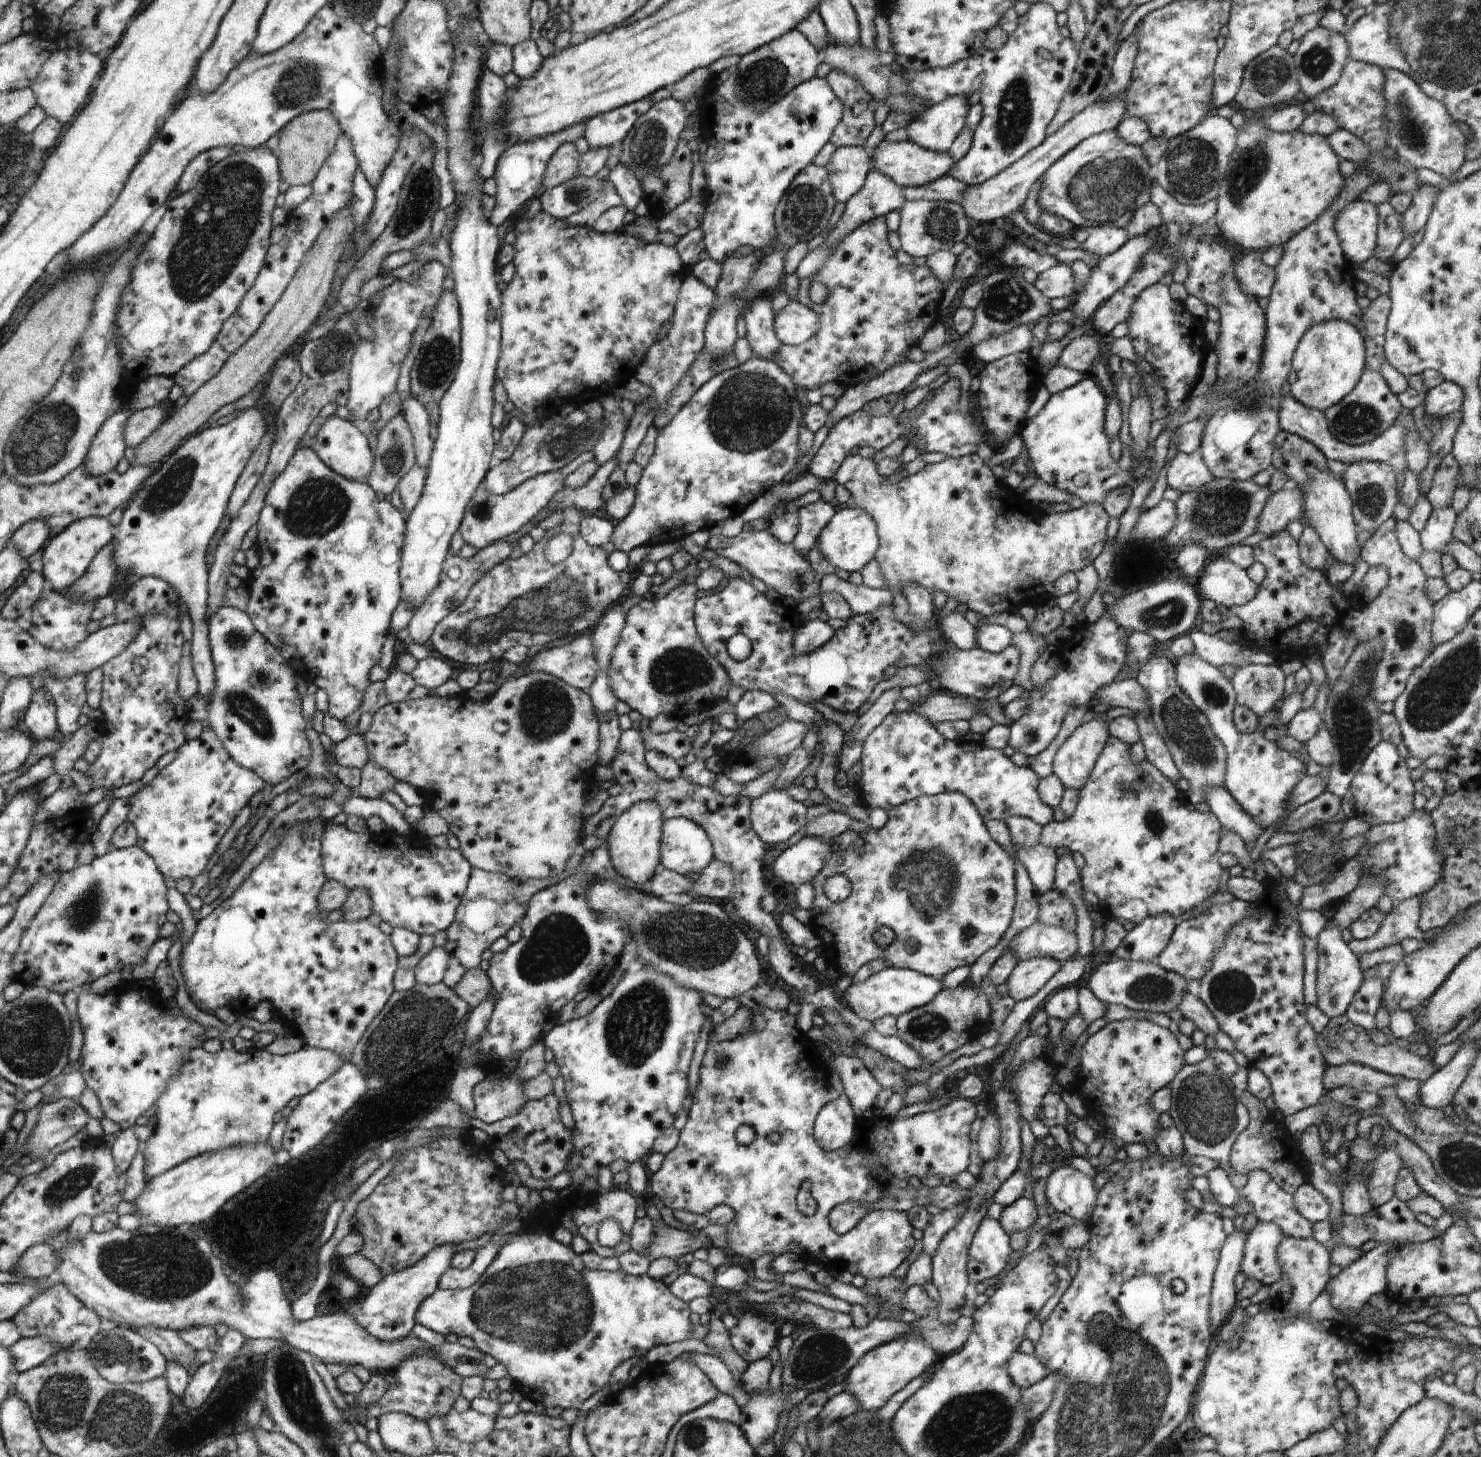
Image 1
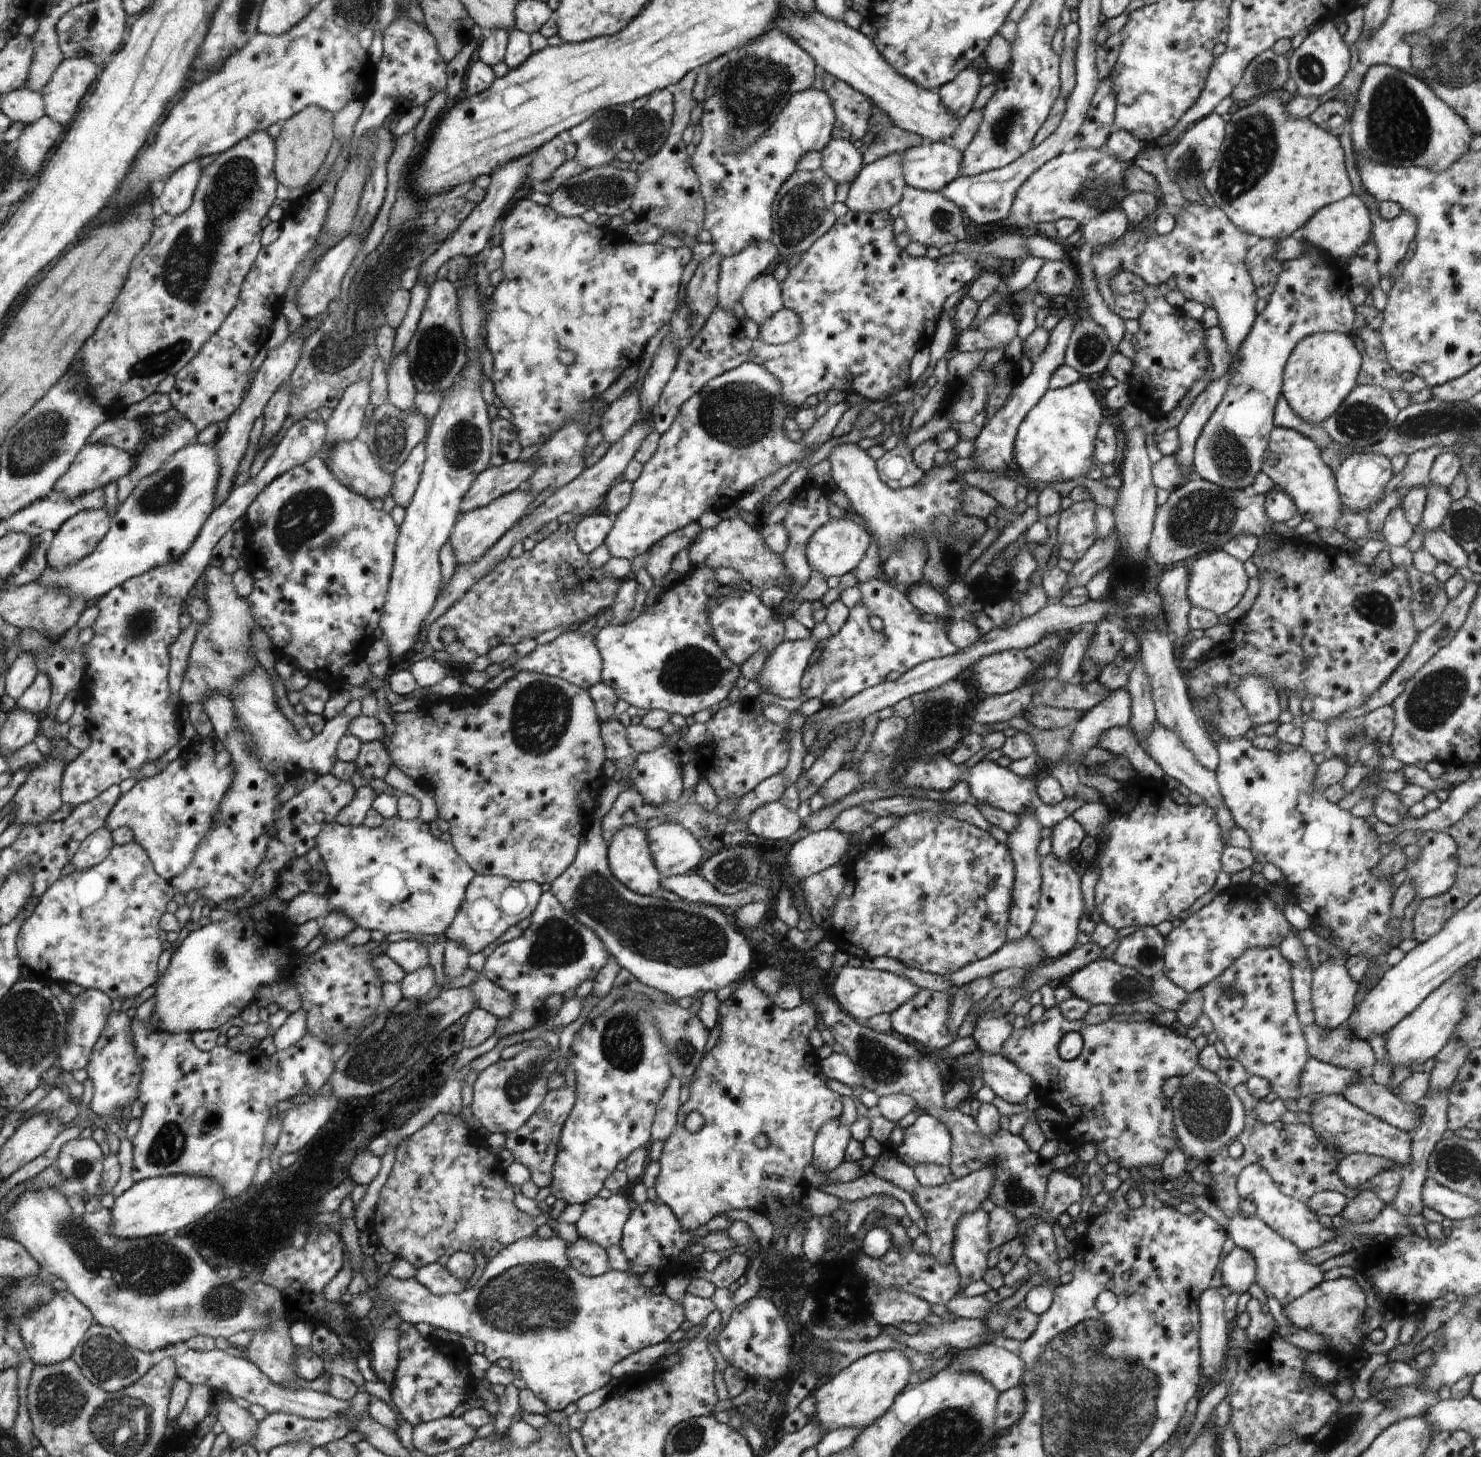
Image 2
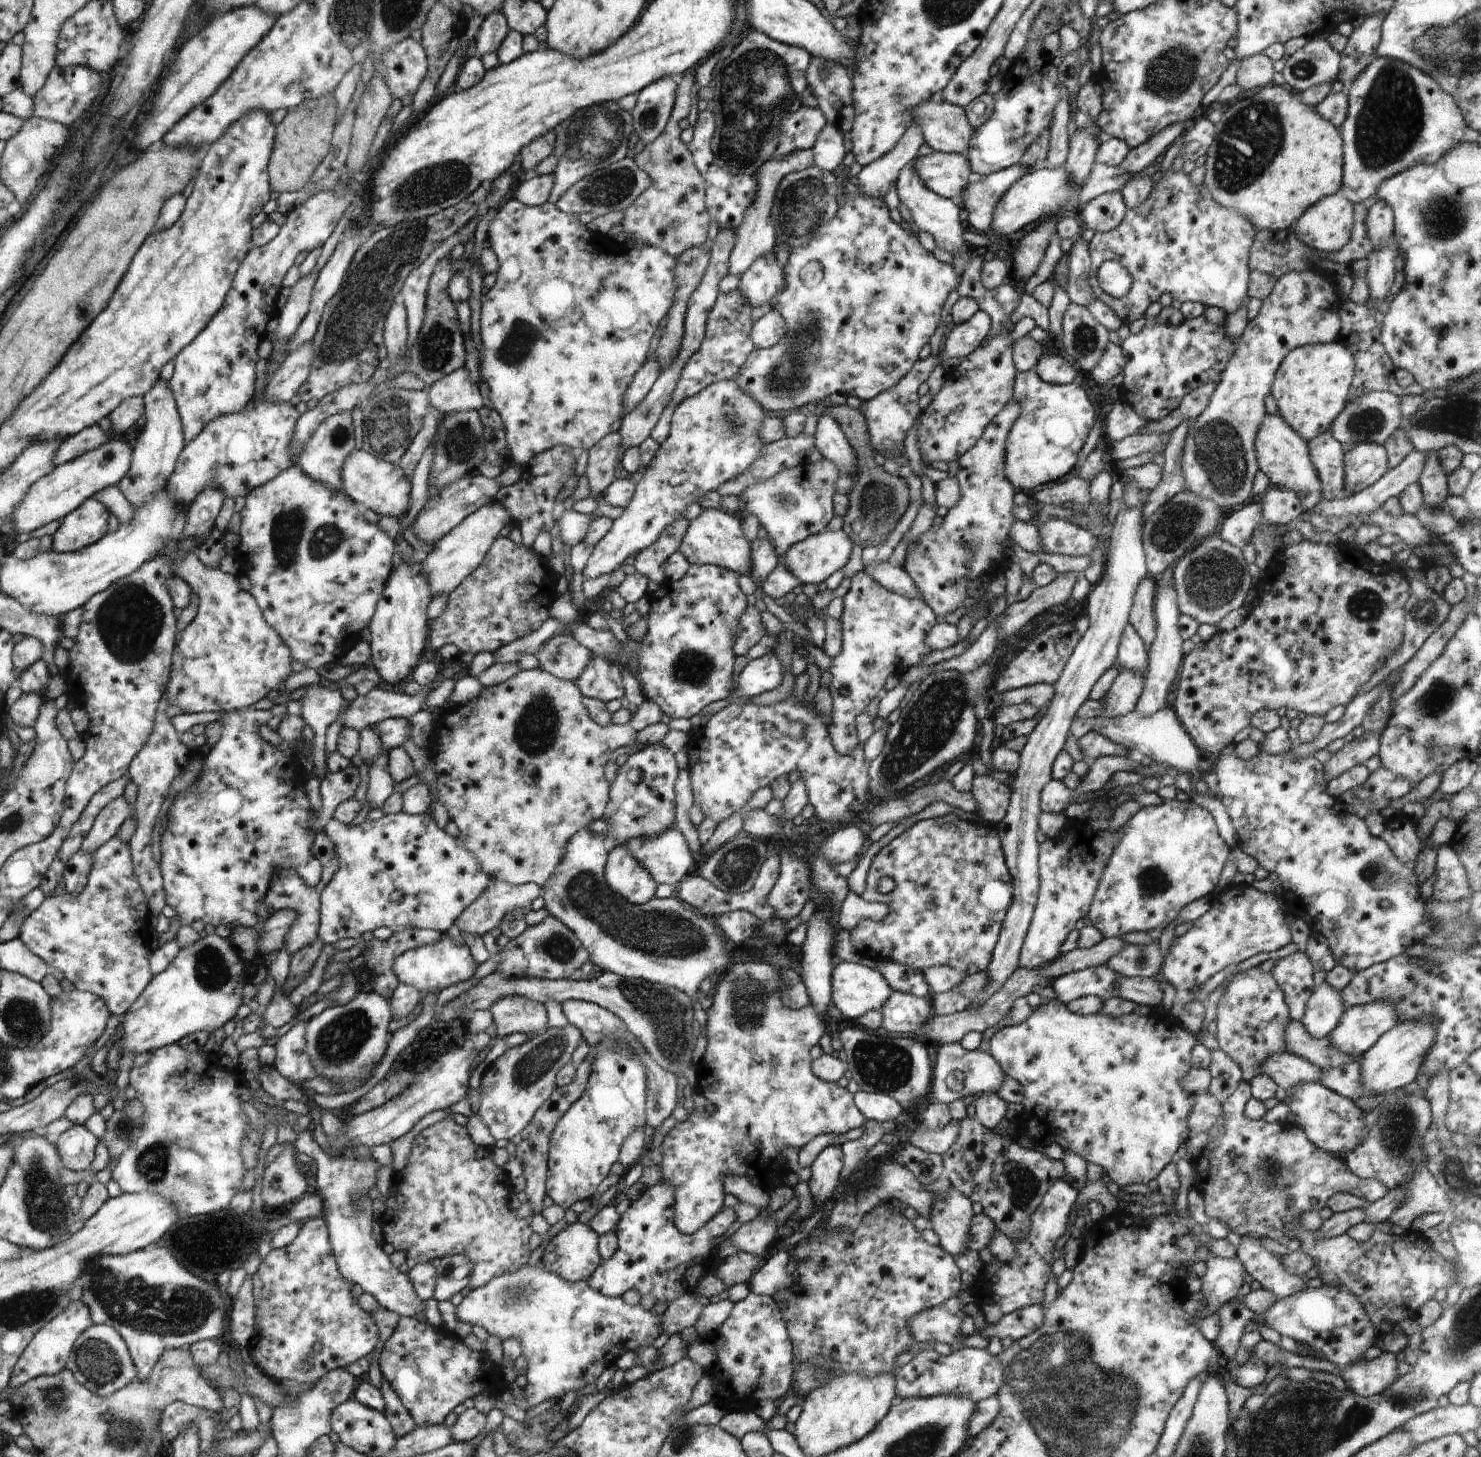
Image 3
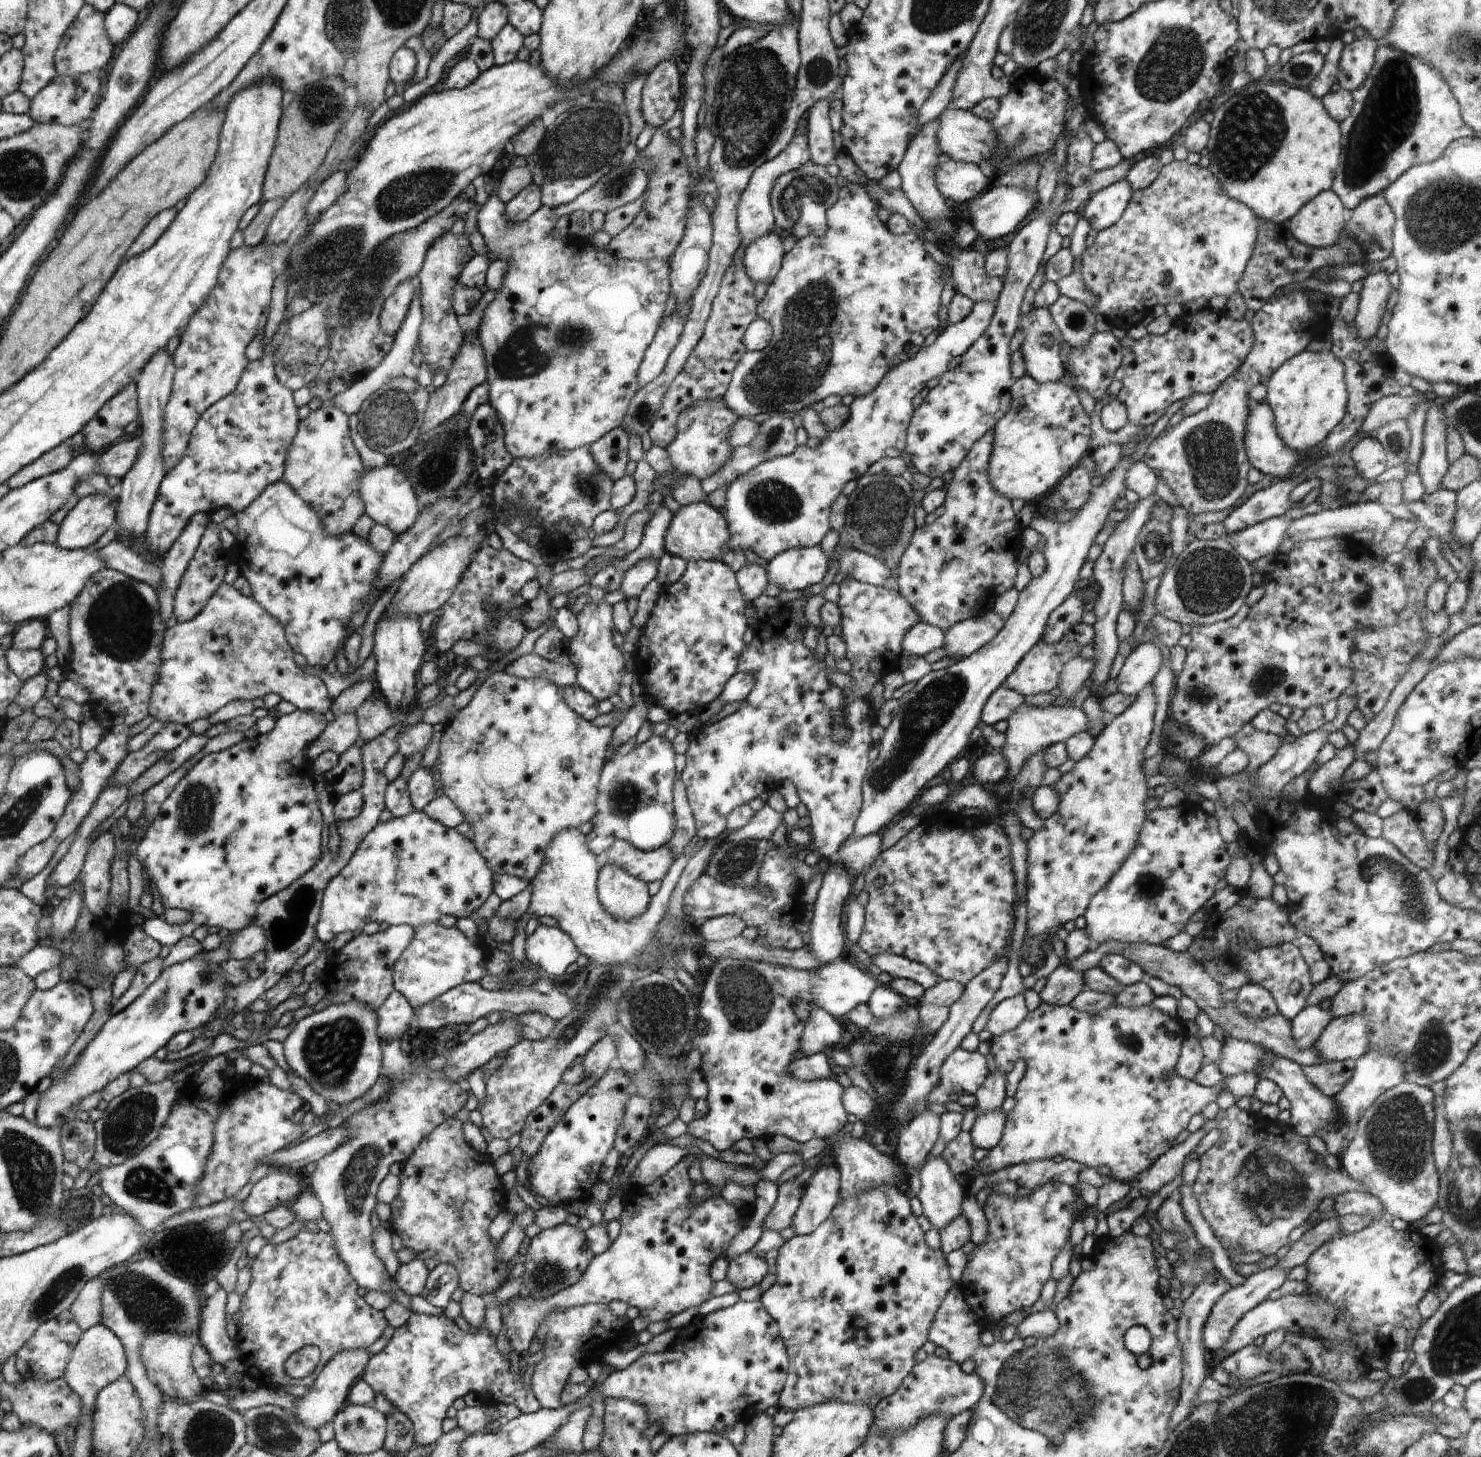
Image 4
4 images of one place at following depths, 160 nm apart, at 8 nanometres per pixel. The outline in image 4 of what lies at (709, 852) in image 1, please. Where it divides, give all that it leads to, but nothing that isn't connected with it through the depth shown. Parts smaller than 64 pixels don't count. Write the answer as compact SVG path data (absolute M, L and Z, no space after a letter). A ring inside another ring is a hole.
M618 840L601 857L600 867L604 864L622 867L629 875L644 882L662 880L670 872L674 862L670 849L663 846L651 851L640 850L628 841Z

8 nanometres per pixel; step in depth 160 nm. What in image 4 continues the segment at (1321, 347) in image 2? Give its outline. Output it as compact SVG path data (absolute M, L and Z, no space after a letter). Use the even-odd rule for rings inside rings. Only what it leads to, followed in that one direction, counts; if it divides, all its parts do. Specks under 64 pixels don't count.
M1299 352L1270 375L1266 387L1265 402L1274 413L1276 430L1284 444L1292 451L1300 453L1302 450L1308 451L1314 446L1318 447L1346 414L1349 398L1345 383L1345 368L1331 352Z

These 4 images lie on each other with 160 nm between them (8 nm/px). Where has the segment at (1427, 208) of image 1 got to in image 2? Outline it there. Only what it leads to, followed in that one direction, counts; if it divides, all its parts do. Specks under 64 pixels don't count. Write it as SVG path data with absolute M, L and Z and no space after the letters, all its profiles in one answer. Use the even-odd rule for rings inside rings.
M1360 180L1360 184L1351 185L1352 193L1360 197L1371 216L1371 236L1379 252L1377 260L1379 276L1391 277L1390 274L1398 266L1398 262L1406 256L1406 250L1415 237L1416 219L1410 213L1402 211L1396 218L1384 220L1379 212L1380 201L1367 193L1363 182Z

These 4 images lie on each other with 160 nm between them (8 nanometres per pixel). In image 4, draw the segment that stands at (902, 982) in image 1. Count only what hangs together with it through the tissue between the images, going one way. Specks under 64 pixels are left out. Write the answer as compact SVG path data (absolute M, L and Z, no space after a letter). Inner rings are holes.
M845 957L811 971L744 959L715 961L703 989L696 992L699 998L697 1013L699 1019L708 1024L708 1030L691 1038L692 1048L700 1052L700 1070L709 1088L709 1110L704 1118L686 1124L686 1132L694 1138L710 1142L719 1151L730 1149L744 1137L766 1141L775 1134L781 1134L798 1142L808 1142L811 1138L833 1138L852 1120L842 1106L844 1088L833 1076L801 1081L791 1074L792 1058L794 1052L802 1048L803 1030L806 1028L804 1022L796 1016L793 1006L799 1000L813 1003L814 1007L820 1007L833 1017L840 1018L859 1004L867 1004L868 997L877 986L876 977L852 966Z

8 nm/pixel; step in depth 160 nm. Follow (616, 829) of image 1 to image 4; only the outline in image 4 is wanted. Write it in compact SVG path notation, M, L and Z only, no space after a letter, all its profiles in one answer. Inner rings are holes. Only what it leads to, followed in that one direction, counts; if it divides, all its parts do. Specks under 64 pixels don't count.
M605 860L599 868L597 889L599 901L616 919L629 921L646 913L649 908L648 884Z

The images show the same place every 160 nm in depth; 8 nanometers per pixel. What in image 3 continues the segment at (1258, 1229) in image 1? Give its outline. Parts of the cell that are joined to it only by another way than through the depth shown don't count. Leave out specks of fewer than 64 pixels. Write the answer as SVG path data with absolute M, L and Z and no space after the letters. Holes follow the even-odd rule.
M1210 1254L1205 1263L1206 1272L1201 1277L1204 1311L1198 1318L1214 1314L1224 1303L1236 1299L1246 1274L1244 1265L1237 1257L1225 1259Z

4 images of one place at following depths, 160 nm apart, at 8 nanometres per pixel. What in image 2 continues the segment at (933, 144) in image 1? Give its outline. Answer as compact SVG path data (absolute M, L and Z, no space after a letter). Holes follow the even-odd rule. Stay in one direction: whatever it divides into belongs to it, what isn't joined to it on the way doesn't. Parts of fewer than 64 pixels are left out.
M970 63L954 80L939 87L937 93L947 111L961 119L973 109L972 104L982 88L982 74L974 63Z

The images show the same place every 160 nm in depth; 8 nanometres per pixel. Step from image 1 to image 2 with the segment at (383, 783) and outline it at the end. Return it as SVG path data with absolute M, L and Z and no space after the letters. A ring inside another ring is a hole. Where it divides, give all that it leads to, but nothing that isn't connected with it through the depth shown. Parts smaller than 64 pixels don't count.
M368 741L361 744L354 764L364 784L369 784L373 778L384 780L391 765L391 758L382 741Z

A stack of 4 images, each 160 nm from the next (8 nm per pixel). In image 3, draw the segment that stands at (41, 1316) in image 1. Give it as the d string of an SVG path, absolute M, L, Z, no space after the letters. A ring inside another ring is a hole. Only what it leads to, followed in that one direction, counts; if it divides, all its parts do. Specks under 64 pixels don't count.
M81 1300L71 1301L62 1313L48 1322L47 1325L44 1325L43 1328L35 1334L25 1352L19 1358L10 1380L12 1388L24 1384L25 1382L32 1381L36 1377L42 1375L55 1375L62 1372L72 1352L72 1346L74 1346L76 1338L94 1324L91 1317L90 1308Z

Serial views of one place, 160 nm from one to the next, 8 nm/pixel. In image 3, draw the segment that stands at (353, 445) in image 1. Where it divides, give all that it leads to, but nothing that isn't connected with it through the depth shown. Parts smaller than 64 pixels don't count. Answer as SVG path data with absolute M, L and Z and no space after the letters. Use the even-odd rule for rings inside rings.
M355 450L343 464L343 487L345 494L358 505L370 508L383 517L405 517L410 509L411 480L402 467L376 458L369 452Z

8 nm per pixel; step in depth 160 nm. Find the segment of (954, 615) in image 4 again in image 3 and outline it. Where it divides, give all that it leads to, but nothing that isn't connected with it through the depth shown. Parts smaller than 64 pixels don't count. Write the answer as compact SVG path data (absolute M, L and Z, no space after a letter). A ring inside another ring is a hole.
M1013 398L988 424L980 440L957 460L959 469L955 477L961 490L960 499L954 507L948 509L940 527L930 527L925 530L919 536L919 542L916 541L915 545L910 545L907 550L902 568L910 575L921 598L936 616L946 616L964 606L964 602L969 597L966 593L968 582L987 575L1001 560L1004 560L1004 557L1006 558L1005 545L1006 541L1010 540L1008 531L1015 522L1012 511L1016 506L1013 501L1016 490L1004 472L1005 444L1012 423L1019 414L1020 405Z

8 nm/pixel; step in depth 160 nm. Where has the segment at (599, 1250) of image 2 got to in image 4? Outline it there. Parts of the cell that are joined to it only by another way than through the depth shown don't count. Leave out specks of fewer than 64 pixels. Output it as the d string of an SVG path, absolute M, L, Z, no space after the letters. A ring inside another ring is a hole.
M567 1225L541 1230L525 1244L522 1252L524 1273L523 1286L520 1296L529 1296L535 1299L555 1295L562 1289L568 1288L580 1280L595 1254L590 1250L584 1231L578 1226Z

